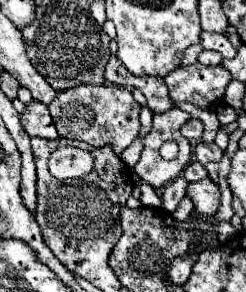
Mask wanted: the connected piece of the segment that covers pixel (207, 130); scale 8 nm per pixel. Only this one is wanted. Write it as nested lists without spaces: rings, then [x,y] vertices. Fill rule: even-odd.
[[[191,103],[175,104],[177,108],[191,114],[192,117],[200,119],[204,125],[204,133],[201,138],[202,142],[211,143],[214,141],[217,132],[220,129],[220,123],[215,112],[202,110]]]

